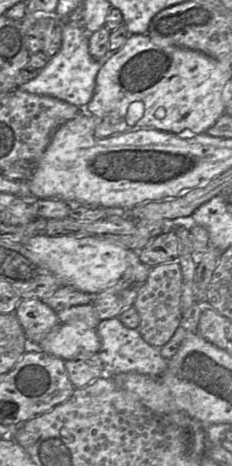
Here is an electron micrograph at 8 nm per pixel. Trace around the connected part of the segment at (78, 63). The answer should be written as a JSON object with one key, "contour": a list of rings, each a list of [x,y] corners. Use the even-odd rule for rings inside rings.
{"contour":[[[62,24],[62,45],[59,52],[50,58],[48,64],[40,70],[38,76],[19,86],[22,91],[40,96],[50,96],[81,109],[91,101],[95,89],[96,77],[112,53],[108,51],[101,60],[94,60],[88,50],[88,36],[84,28],[71,24]]]}

